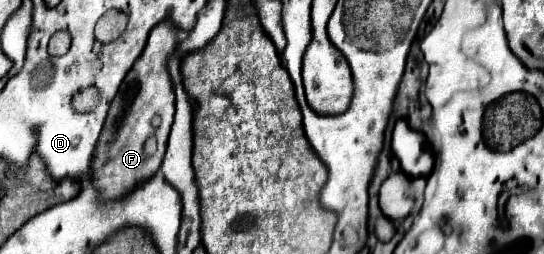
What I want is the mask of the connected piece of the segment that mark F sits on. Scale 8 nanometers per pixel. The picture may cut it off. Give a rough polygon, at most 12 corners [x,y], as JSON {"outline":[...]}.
{"outline":[[152,28],[110,106],[92,162],[104,200],[162,164],[174,118],[168,60]]}

